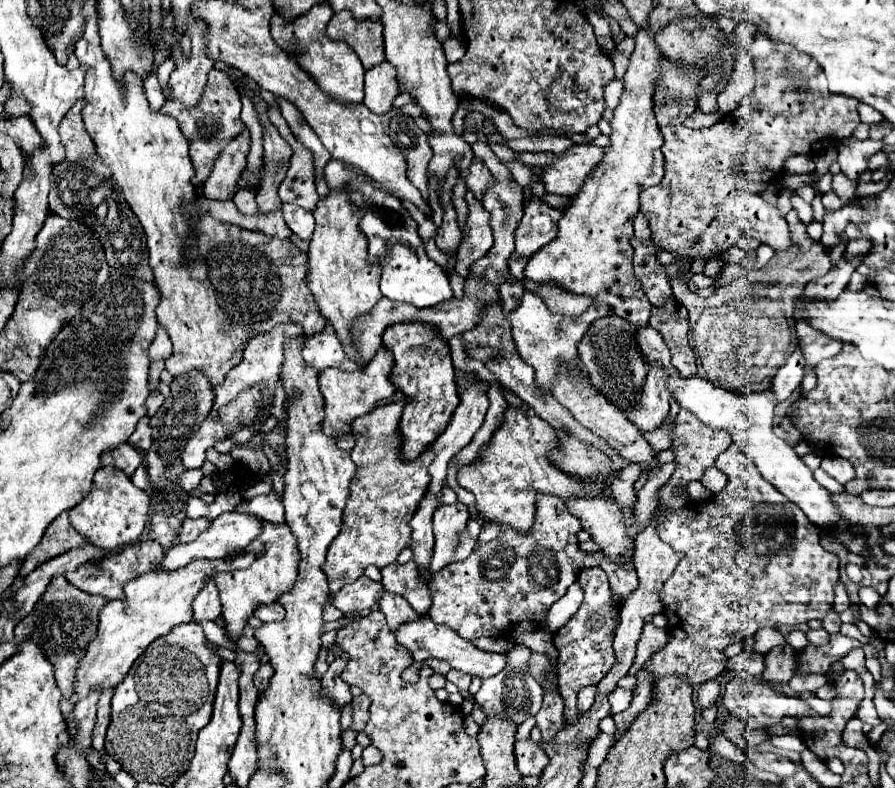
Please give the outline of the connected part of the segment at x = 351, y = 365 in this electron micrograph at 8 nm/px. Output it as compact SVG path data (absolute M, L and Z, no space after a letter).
M327 325L321 333L309 337L305 341L303 357L315 371L323 371L327 367L339 367L339 369L357 369L361 367L357 361L349 359L343 351L343 343L339 341L337 333L331 325Z

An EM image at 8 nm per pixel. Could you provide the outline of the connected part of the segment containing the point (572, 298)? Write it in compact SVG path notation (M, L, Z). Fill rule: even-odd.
M525 279L525 289L537 293L543 297L543 301L547 303L547 307L555 313L563 313L563 315L569 315L569 317L577 317L581 315L587 307L589 307L589 297L583 297L583 295L573 295L573 293L567 293L563 291L561 287L553 285L553 283L547 283L547 285L535 285L533 281L527 281Z

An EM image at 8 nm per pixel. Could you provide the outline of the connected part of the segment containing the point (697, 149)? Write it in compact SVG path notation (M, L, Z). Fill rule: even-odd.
M759 33L755 35L755 43L751 45L749 53L751 53L751 57L757 61L755 63L755 87L751 89L749 95L745 95L745 99L741 101L741 105L739 105L733 113L724 115L729 120L722 119L719 123L715 123L713 127L709 127L709 129L699 129L699 131L687 129L687 127L683 127L683 125L677 125L677 127L663 127L663 129L661 129L663 139L665 139L665 143L663 143L663 147L661 147L661 151L663 151L663 155L665 155L665 177L663 177L663 181L661 181L659 185L649 187L649 189L645 189L645 191L641 193L641 211L643 211L645 217L649 219L649 227L651 227L651 233L653 233L653 241L655 241L657 245L661 245L665 251L675 251L677 255L689 257L689 259L709 259L709 257L713 257L713 255L717 255L717 253L723 253L723 251L731 249L743 236L756 238L762 243L769 245L774 251L789 249L792 245L792 241L787 221L780 215L775 206L767 205L767 203L759 197L759 191L766 188L767 182L778 177L776 175L779 175L779 173L783 171L783 161L785 161L789 155L795 155L795 153L815 155L815 153L819 153L819 151L823 151L823 149L827 149L827 147L833 147L833 145L837 145L837 141L839 141L839 139L837 139L837 133L845 133L845 131L851 131L851 133L853 133L853 127L849 127L847 123L851 123L851 121L855 123L855 119L859 121L859 113L857 112L859 101L856 99L849 97L849 107L845 107L845 111L841 111L841 107L833 107L833 99L831 99L831 97L845 99L843 95L835 95L835 93L827 93L827 95L813 95L813 93L809 93L809 95L805 95L806 91L800 91L800 85L807 85L807 83L811 81L811 77L815 77L815 75L819 73L817 61L815 61L815 59L811 61L809 55L801 55L795 47L789 47L789 45L785 45L785 43L773 43L773 39L765 39L765 35L759 35ZM785 71L787 71L787 73L793 73L793 79L791 79L791 77L778 76L781 73L785 73Z

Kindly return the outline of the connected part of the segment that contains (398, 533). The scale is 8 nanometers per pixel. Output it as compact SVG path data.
M369 415L355 419L351 423L351 431L355 435L355 447L351 451L351 457L357 465L357 473L351 479L351 493L345 505L343 527L333 539L327 551L327 563L323 565L331 593L361 577L367 565L383 569L385 565L395 563L399 551L411 545L409 521L427 491L427 467L435 457L431 447L427 447L415 461L401 461L399 433L369 431Z

